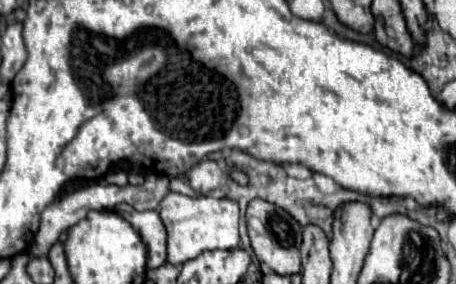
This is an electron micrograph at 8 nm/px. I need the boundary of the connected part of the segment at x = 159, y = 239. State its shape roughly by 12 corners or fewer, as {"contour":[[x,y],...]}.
{"contour":[[116,212],[140,232],[148,266],[166,264],[168,234],[158,212]]}

